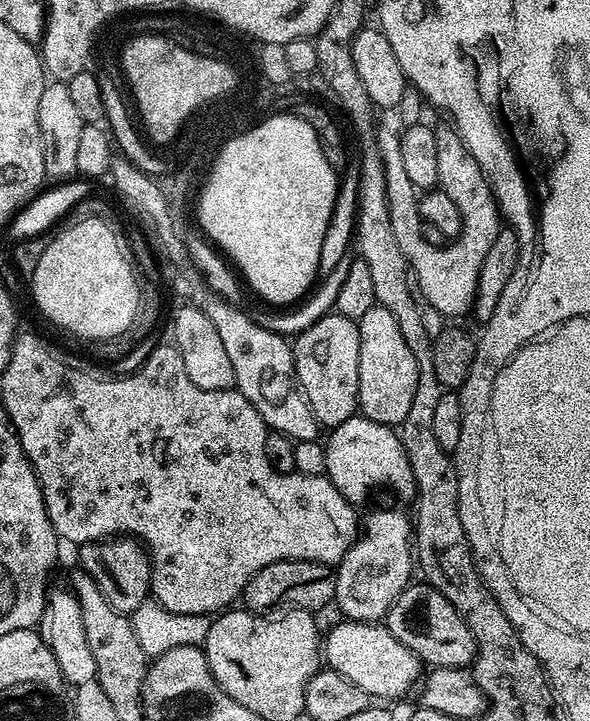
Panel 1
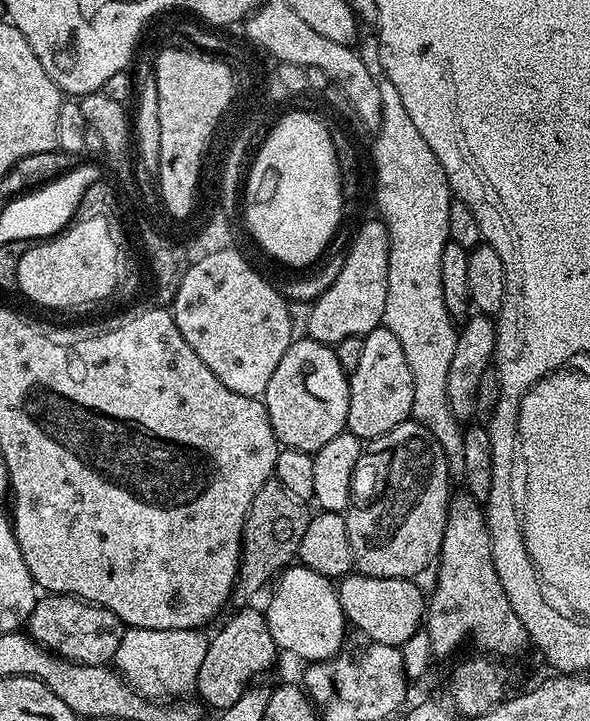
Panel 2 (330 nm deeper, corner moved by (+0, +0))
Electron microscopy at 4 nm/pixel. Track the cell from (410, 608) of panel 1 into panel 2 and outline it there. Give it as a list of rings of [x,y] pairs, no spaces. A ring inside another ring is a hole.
[[[349,574],[339,581],[340,605],[344,611],[345,621],[356,627],[355,631],[361,636],[368,636],[374,642],[386,642],[386,646],[400,648],[416,632],[421,631],[426,620],[426,592],[416,585],[415,579],[403,580],[402,578],[374,578]]]

